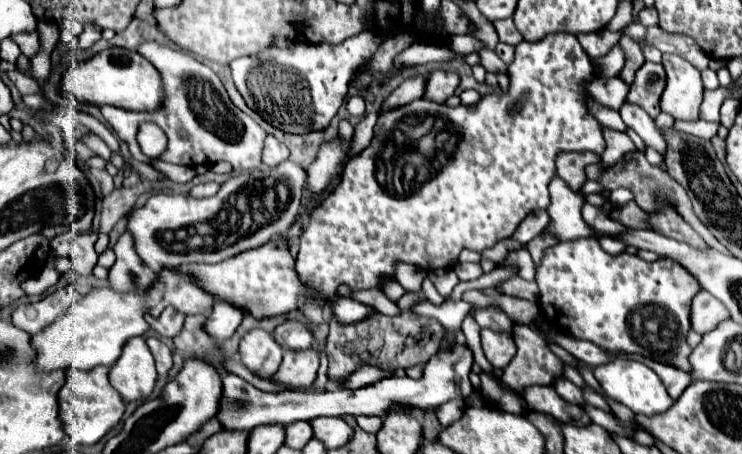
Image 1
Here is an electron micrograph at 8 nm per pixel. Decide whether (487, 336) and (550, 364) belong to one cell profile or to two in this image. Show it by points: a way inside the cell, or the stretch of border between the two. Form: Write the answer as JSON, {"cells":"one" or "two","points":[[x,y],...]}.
{"cells":"two","points":[[503,370],[505,366],[509,365],[509,362],[511,362],[511,360],[515,357],[515,354],[517,353],[516,342],[513,338],[512,333]]}

